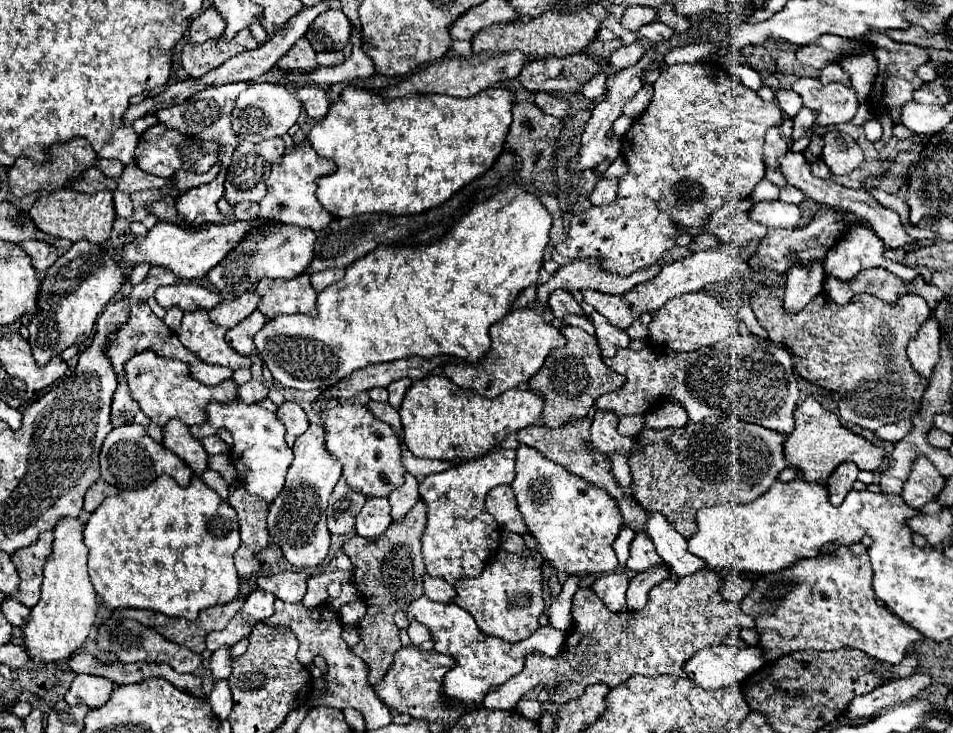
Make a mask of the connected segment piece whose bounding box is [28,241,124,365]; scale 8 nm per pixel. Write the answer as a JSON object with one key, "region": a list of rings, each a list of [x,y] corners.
{"region":[[[78,241],[46,271],[42,279],[42,293],[38,299],[38,313],[30,321],[28,343],[38,365],[46,365],[54,355],[60,355],[66,347],[84,343],[96,323],[98,313],[120,291],[124,273],[114,261],[112,253],[100,245]]]}

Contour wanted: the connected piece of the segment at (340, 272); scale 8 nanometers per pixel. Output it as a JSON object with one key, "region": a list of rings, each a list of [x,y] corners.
{"region":[[[330,269],[330,271],[318,271],[314,275],[310,275],[310,283],[316,291],[322,291],[324,287],[340,281],[344,277],[344,269]]]}

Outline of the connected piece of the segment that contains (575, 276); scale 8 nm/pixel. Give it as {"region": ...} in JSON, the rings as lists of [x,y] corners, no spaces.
{"region":[[[598,259],[572,261],[572,263],[564,265],[564,267],[560,267],[558,273],[550,277],[550,281],[538,285],[536,301],[546,305],[548,295],[554,289],[566,289],[570,293],[584,291],[584,289],[596,289],[596,291],[610,293],[610,295],[624,295],[632,287],[654,279],[658,275],[658,271],[668,263],[674,263],[674,259],[660,261],[660,263],[656,263],[656,265],[648,267],[648,269],[642,269],[642,271],[632,273],[632,275],[614,275],[610,271],[602,271],[598,267]]]}

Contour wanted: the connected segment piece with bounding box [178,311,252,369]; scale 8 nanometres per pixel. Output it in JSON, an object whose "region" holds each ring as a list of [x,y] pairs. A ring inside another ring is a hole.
{"region":[[[192,311],[184,313],[178,339],[182,339],[182,345],[194,351],[202,361],[224,365],[230,369],[250,367],[250,357],[238,355],[230,345],[224,341],[226,329],[218,327],[216,323],[210,323],[210,315],[206,311]]]}

